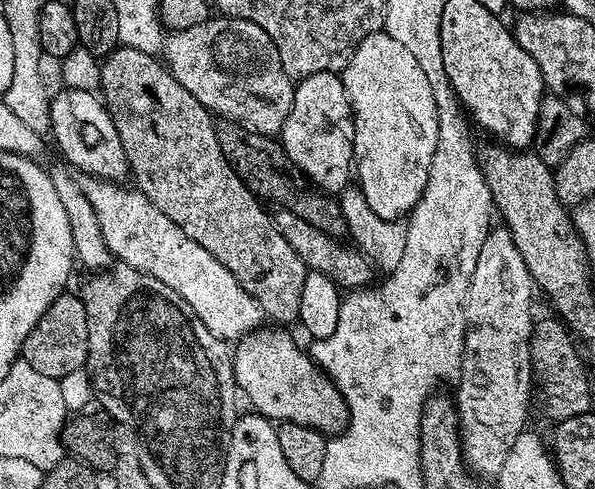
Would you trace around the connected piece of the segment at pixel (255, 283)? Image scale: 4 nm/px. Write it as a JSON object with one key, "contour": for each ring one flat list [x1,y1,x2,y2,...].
{"contour":[[118,45,117,49,100,63,100,67,99,94,115,124,115,132,119,132,123,152,129,161,129,174,131,178,137,181,134,182,136,189,142,190,151,200,151,204,155,204,155,208,159,208,159,212,163,212,163,216,175,220,175,224,179,224,179,228,183,228,183,232,187,232,187,236,191,236,191,240,195,240,195,244,207,248,207,252,211,252,211,256,215,256,215,260,219,260,219,264,223,264,223,268,227,268,227,272,231,272,231,276,235,276,235,280,239,280,239,284,243,284,245,291,259,304,262,315,266,319,274,318,277,321,274,323,277,324,296,323,299,316,299,299,303,292,303,280,307,273,307,267,303,264,303,260,299,260,299,256,295,256,295,248,291,248,291,244,287,244,287,240,283,240,283,236,279,236,279,228,275,228,270,211,264,210,266,207,263,205,262,199,249,191,247,184,243,184,243,180,234,172,231,164,223,156,217,139,214,115,206,110,203,104,199,104,199,100,195,100,195,96,191,96,191,92,187,92,187,88,183,88,183,84,179,84,179,80,175,80,175,76,170,74,168,69,154,55,147,52,139,52,130,46]]}

